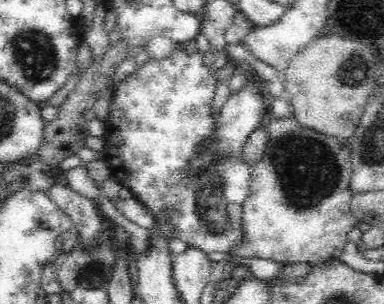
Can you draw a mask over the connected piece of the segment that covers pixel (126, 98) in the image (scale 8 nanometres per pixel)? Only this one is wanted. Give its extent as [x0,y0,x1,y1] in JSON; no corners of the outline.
[104,47,252,253]

